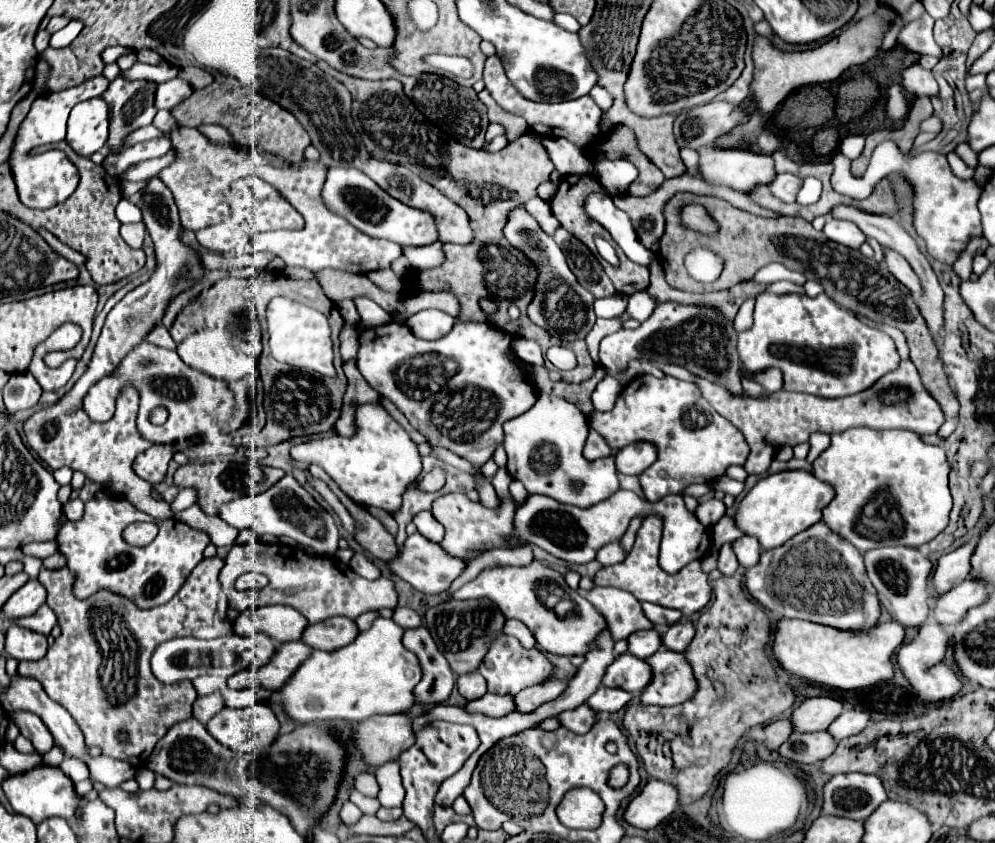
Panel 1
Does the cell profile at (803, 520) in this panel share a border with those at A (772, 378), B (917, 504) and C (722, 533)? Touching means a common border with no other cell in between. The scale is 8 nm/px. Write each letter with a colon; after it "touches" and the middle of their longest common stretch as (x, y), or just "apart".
A: apart
B: touches (833, 489)
C: touches (737, 526)

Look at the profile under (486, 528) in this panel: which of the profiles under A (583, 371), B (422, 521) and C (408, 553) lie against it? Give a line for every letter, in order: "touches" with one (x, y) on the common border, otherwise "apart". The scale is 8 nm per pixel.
A: apart
B: touches (439, 523)
C: touches (450, 553)

